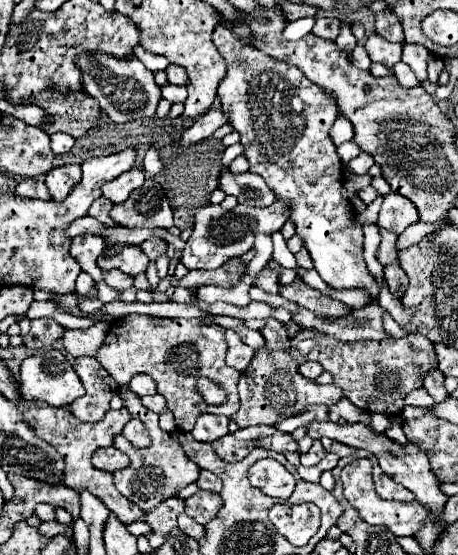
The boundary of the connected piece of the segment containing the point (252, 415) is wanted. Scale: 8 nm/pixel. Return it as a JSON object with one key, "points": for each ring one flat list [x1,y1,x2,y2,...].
{"points":[[266,319,266,325,262,327,260,333,266,343,264,347,254,351,254,357,238,383,242,405,232,417,238,429,252,427,252,425,274,425,280,419,304,413,312,405,318,405,318,403,334,405,344,397,342,389,338,389,336,385,318,385,298,375,298,365,290,357,290,339,284,323,276,319]]}

